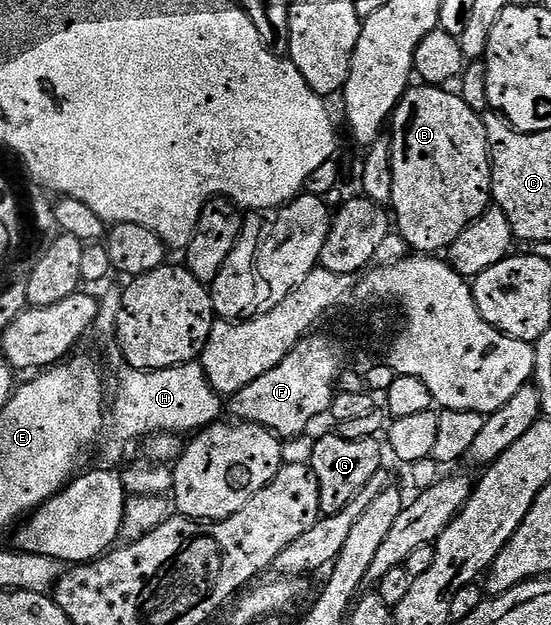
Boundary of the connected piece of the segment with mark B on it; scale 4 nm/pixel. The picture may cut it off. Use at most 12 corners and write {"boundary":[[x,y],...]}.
{"boundary":[[409,87],[390,139],[398,234],[443,253],[490,206],[481,113]]}

